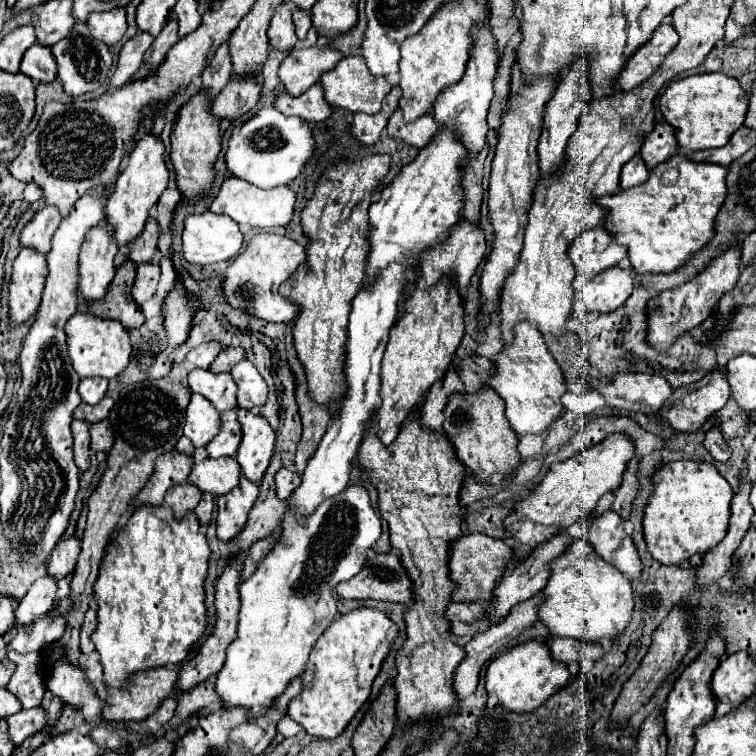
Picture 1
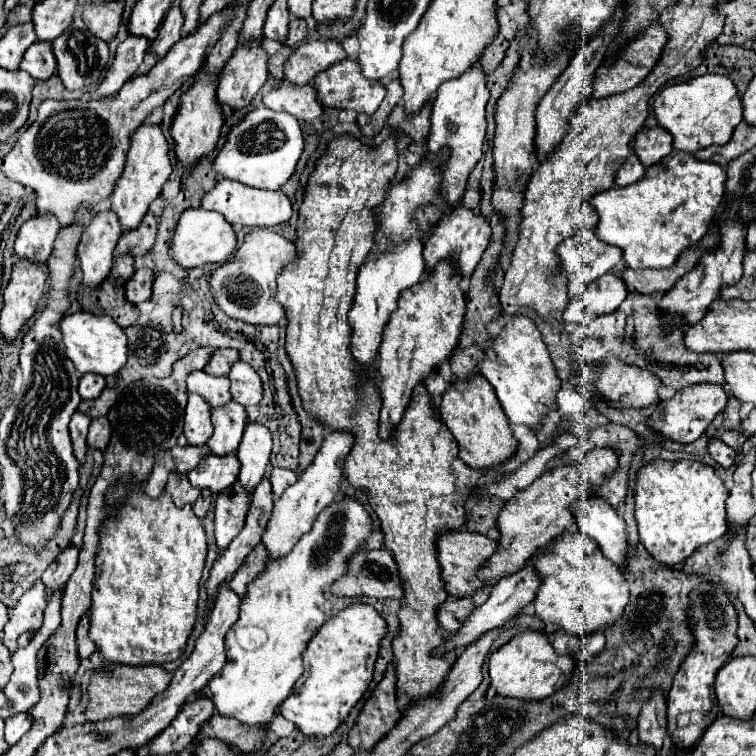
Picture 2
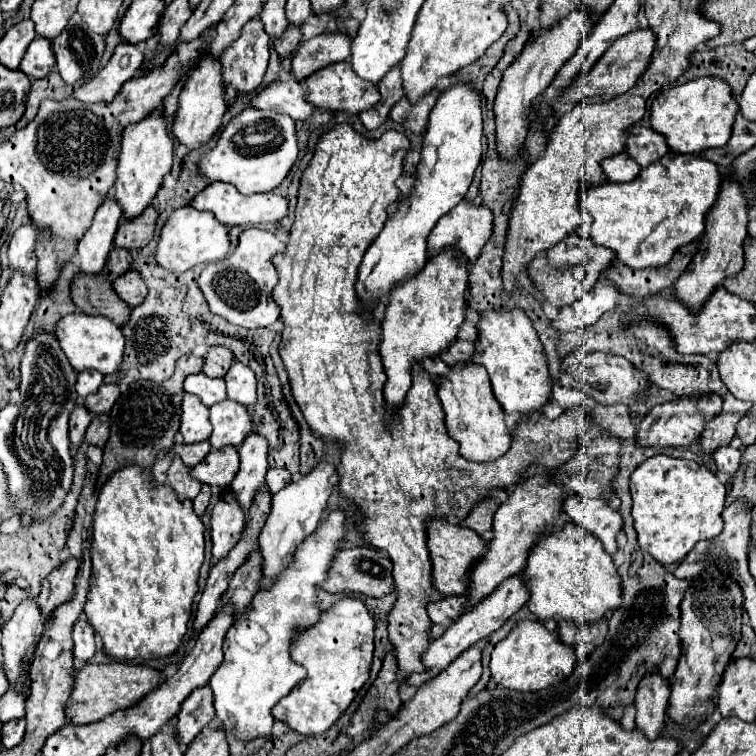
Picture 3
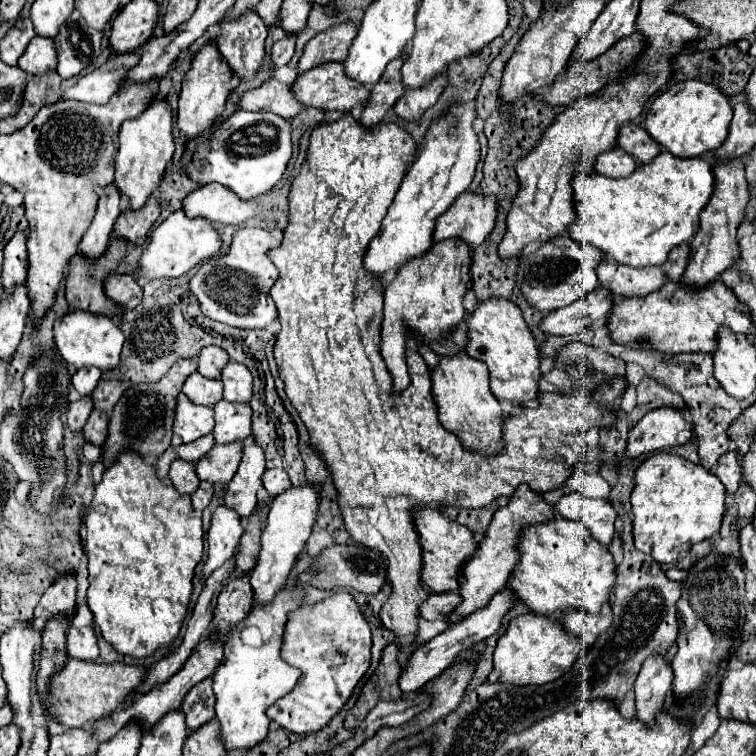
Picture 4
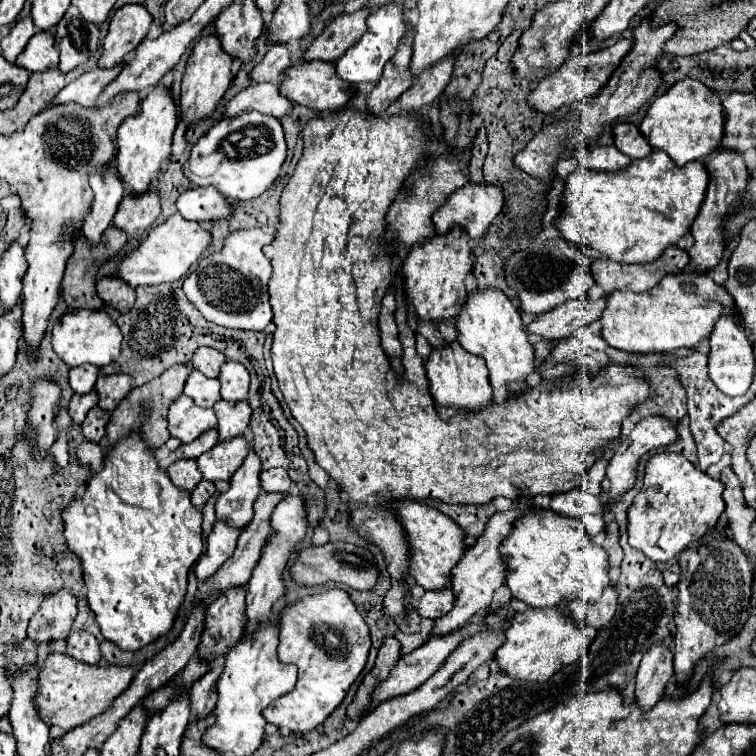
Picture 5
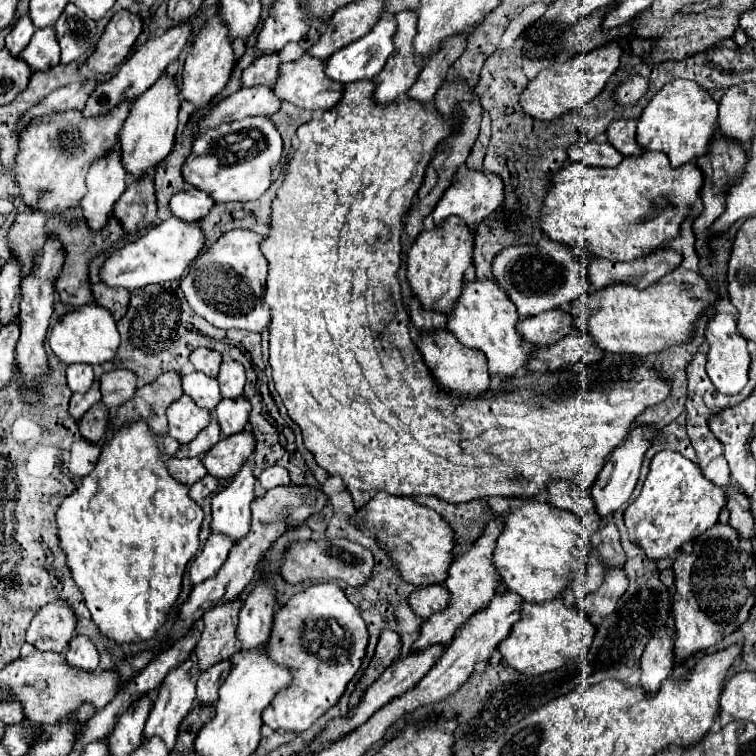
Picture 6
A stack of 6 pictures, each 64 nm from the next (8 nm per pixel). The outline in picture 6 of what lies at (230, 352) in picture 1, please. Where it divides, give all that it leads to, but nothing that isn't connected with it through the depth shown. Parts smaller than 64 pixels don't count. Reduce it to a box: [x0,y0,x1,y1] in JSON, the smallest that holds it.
[190,348,222,378]

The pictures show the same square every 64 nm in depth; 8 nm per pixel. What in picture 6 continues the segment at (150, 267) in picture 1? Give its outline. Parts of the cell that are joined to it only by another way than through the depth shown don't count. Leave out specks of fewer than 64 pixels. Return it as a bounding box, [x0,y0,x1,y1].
[92,282,130,320]

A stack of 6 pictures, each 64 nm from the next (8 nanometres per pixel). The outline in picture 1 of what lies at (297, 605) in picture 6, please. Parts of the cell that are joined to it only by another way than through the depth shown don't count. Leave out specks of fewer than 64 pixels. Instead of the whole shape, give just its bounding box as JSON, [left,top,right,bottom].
[288,608,398,738]

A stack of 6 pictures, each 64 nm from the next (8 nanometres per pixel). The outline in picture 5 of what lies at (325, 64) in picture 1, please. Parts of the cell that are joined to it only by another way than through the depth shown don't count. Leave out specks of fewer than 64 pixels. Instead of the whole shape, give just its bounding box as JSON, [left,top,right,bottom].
[302,8,368,62]

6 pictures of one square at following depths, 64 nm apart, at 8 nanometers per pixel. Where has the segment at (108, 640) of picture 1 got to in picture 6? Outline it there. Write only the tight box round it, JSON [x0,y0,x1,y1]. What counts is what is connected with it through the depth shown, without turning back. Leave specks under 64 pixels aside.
[58,422,202,644]

